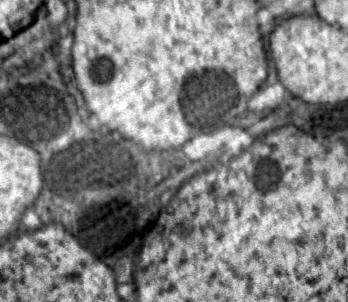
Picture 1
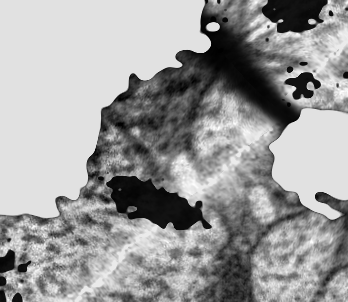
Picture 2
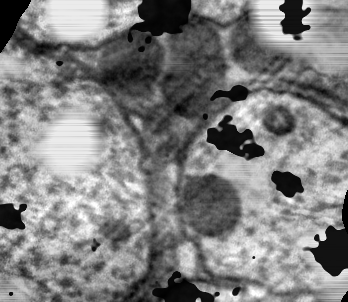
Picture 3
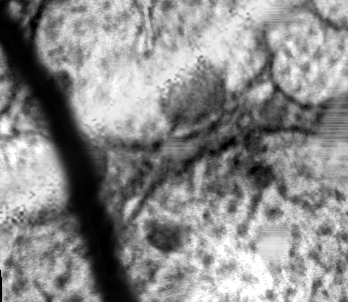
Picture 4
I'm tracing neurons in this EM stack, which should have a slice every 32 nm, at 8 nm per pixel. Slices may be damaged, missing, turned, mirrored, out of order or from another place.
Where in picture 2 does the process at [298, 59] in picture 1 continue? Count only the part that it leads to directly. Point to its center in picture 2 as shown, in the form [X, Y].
[286, 270]

